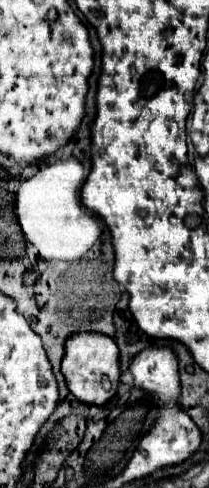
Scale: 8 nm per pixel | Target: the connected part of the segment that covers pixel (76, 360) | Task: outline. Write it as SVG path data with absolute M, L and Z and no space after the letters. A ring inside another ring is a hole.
M77 334L71 336L65 344L65 356L63 356L63 364L61 364L61 372L67 380L67 386L71 390L71 394L81 400L83 404L95 404L95 406L103 406L107 404L107 400L111 400L119 388L119 380L121 380L121 368L119 368L119 348L115 344L113 338L105 336L105 334ZM103 376L109 378L111 382L111 390L105 390L101 380Z

